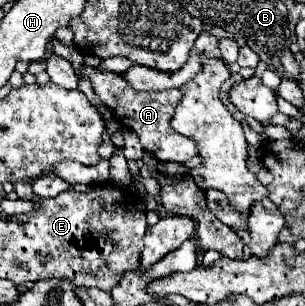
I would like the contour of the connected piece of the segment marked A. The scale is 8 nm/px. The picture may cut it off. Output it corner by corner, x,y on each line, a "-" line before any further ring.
82,65
80,77
88,79
92,83
92,89
94,89
96,97
102,101
102,105
106,105
110,111
114,111
114,115
118,117
118,123
124,125
126,129
134,131
140,137
144,151
152,153
158,161
184,163
184,161
190,161
194,155
198,155
198,147
194,145
194,141
190,141
188,137
182,137
178,131
174,131
170,127
174,109
176,109
178,101
182,99
180,89
154,91
154,93
136,91
136,89
132,89
132,85
126,85
126,77
122,77
122,73
100,71
98,67
90,67
90,65

